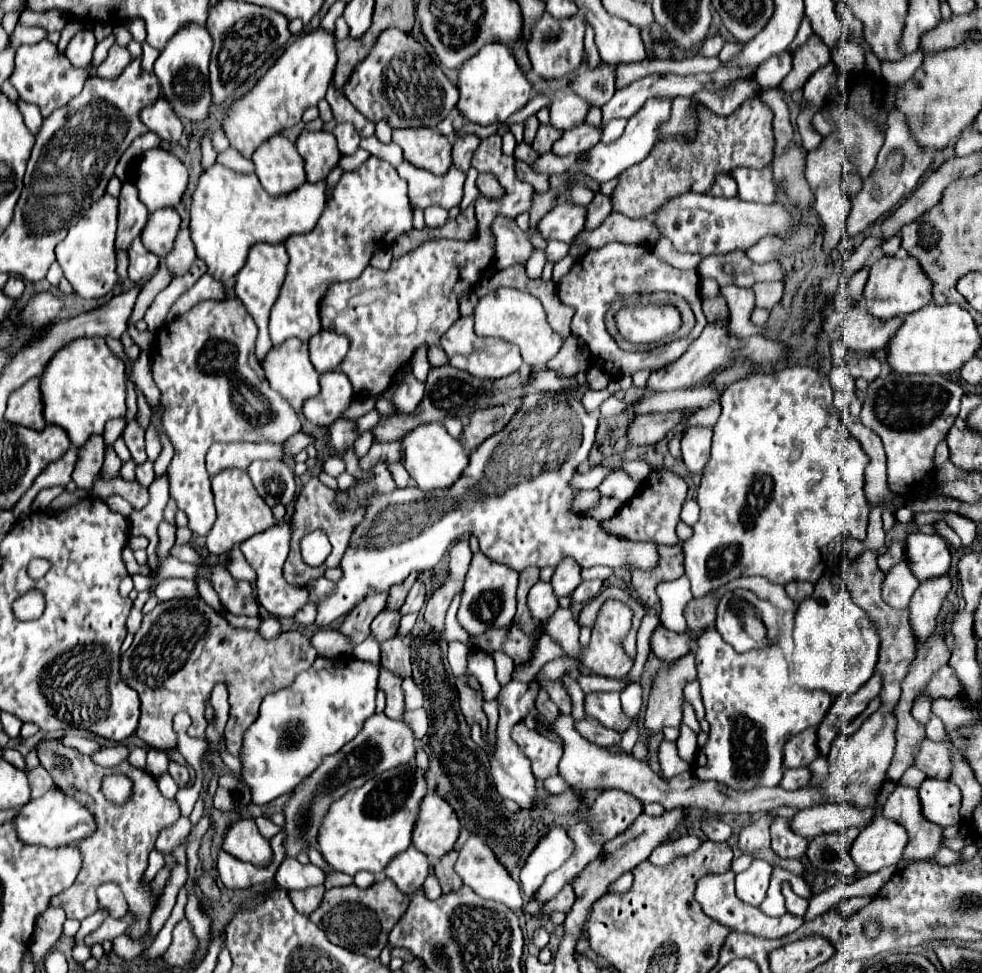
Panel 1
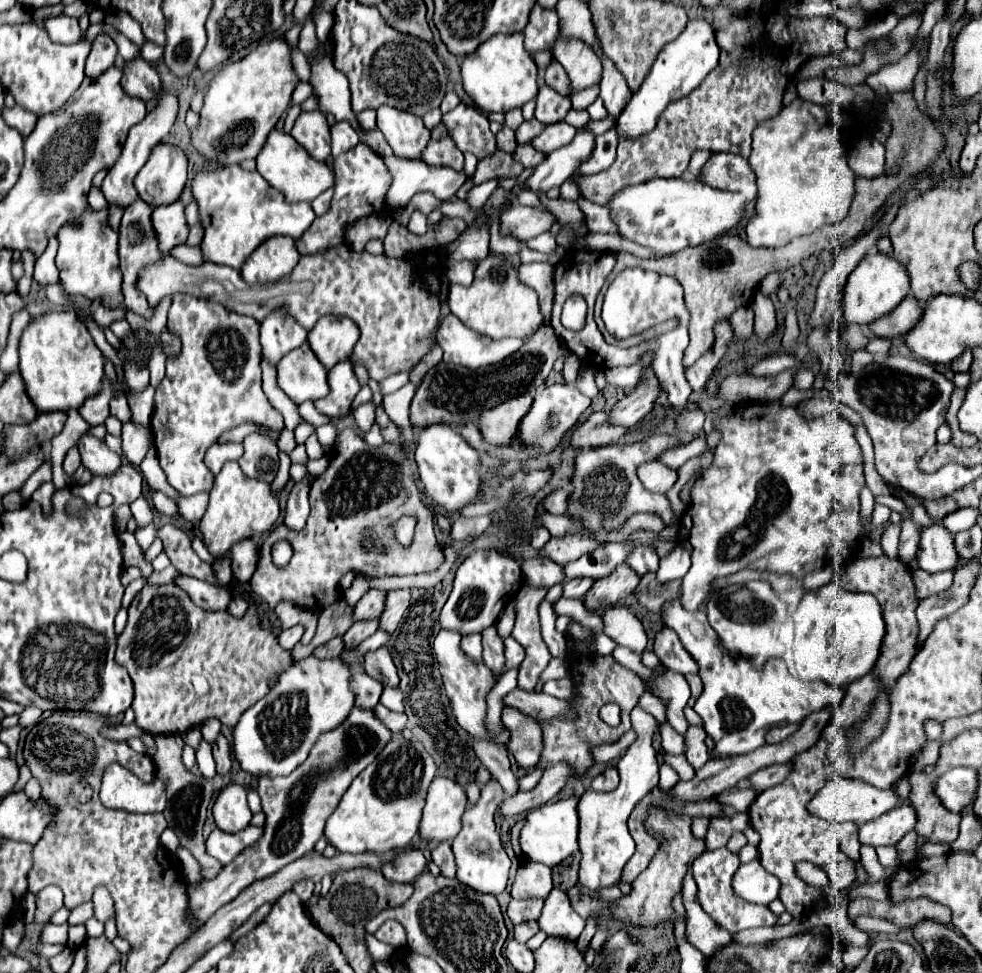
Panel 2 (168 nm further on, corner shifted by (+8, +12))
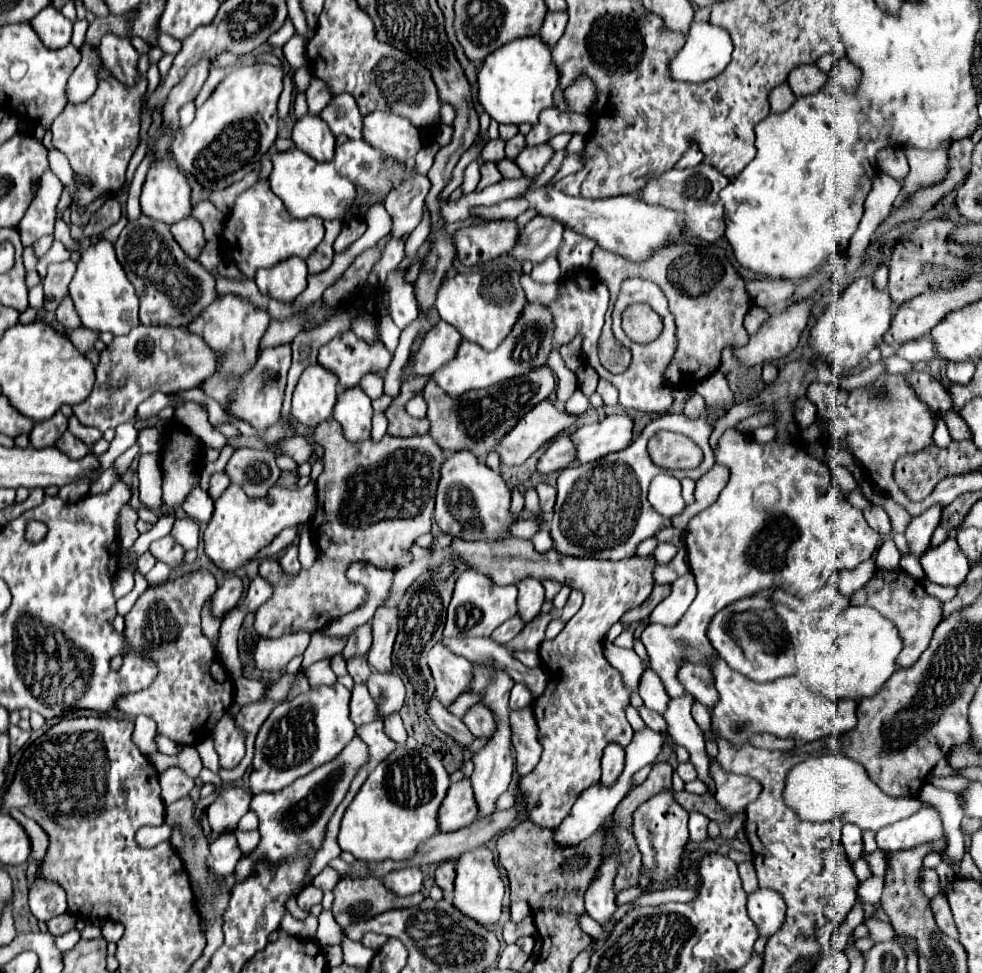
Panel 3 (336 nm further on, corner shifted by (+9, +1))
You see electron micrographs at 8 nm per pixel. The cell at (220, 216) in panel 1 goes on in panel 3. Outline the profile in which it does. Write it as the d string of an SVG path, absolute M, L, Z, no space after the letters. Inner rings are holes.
M266 178L258 180L252 188L248 188L236 198L236 204L226 220L222 238L226 240L224 254L238 264L238 268L248 276L248 280L252 280L258 268L272 268L290 256L306 260L324 238L324 220L292 218L284 202L272 192Z

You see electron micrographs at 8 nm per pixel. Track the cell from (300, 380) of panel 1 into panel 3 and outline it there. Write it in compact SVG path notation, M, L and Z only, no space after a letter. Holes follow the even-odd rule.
M314 364L304 370L292 398L292 416L304 426L318 426L332 418L338 376Z

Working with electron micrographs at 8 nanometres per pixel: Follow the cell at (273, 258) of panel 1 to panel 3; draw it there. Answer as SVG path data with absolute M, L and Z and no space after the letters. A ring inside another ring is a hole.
M286 260L278 268L262 268L256 272L256 284L266 296L292 302L308 286L308 266L304 260Z

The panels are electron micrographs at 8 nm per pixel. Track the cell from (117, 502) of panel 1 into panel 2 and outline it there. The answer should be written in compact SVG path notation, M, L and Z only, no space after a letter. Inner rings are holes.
M141 495L139 499L135 499L131 503L131 511L135 517L139 517L139 525L147 525L153 521L153 509L151 509L149 501L145 499L145 495Z

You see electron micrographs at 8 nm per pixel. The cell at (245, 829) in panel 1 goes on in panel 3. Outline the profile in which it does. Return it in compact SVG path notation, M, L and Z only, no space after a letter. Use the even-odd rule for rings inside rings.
M226 786L220 790L218 798L208 806L208 822L216 834L234 832L240 818L248 812L250 794L240 786Z

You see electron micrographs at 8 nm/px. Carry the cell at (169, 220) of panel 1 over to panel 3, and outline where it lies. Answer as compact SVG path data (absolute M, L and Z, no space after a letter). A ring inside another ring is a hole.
M188 216L186 220L176 222L170 230L172 230L174 238L178 240L178 244L182 246L182 250L190 258L198 258L200 256L202 248L206 246L206 238L204 238L202 224L194 216Z

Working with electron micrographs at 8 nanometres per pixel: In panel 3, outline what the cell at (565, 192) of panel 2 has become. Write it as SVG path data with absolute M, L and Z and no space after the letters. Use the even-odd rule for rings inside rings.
M536 216L520 230L516 246L510 250L508 256L516 262L530 260L532 264L538 264L558 252L562 244L562 232L564 228L560 224Z

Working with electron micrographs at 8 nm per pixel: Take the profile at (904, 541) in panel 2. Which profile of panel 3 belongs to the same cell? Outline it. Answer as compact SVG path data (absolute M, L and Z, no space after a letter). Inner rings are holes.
M934 504L924 514L914 516L912 522L908 524L906 540L908 540L910 550L912 550L914 556L920 556L930 546L932 532L936 530L936 526L940 522L940 512L942 512L942 506Z

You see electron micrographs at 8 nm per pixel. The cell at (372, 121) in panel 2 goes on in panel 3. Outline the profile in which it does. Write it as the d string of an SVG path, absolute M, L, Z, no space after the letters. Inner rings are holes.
M338 94L334 102L320 112L320 118L332 126L332 134L346 134L352 140L362 138L362 114L350 94Z

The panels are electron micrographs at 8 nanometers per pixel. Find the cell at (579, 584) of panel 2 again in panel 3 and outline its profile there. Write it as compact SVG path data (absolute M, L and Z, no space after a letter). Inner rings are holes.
M572 590L570 592L570 598L568 598L568 602L566 602L566 606L562 608L562 622L568 622L578 610L580 610L580 606L582 606L582 594L578 592L578 590Z

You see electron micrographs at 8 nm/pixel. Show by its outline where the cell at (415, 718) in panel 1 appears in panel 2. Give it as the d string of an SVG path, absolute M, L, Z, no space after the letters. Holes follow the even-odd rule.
M381 703L375 707L375 713L379 713L379 719L381 719L393 733L403 731L403 727L407 725L407 715L405 715L405 713L391 711L391 709L387 709L387 707L381 705Z

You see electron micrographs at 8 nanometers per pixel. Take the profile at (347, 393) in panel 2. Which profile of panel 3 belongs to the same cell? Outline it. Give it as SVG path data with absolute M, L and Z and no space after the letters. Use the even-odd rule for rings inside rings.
M348 388L346 392L338 394L338 402L334 406L334 418L340 422L344 436L348 442L362 442L370 440L372 430L372 404L364 390Z

